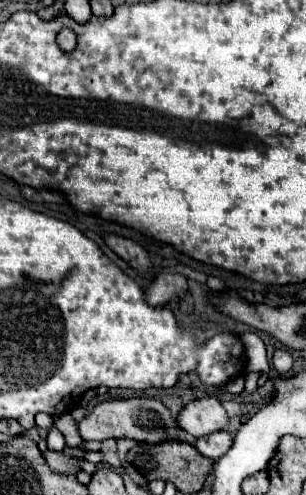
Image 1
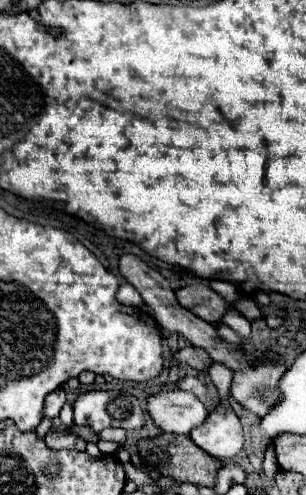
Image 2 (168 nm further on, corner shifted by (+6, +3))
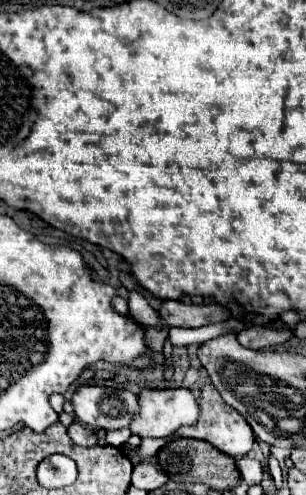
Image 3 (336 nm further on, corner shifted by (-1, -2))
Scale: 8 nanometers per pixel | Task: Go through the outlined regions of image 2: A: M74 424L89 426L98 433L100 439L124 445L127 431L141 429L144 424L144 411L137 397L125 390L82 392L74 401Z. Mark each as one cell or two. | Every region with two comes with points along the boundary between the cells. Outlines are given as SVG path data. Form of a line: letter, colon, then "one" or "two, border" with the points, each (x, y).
A: two, border (126, 431), (121, 427), (109, 427), (98, 433)

